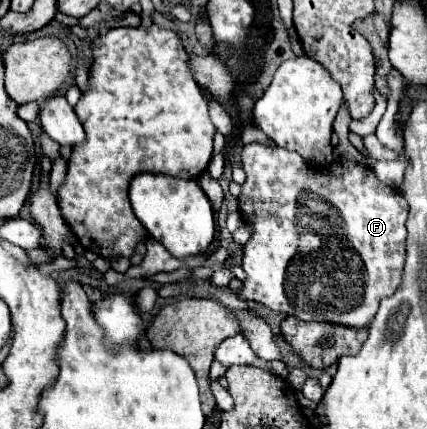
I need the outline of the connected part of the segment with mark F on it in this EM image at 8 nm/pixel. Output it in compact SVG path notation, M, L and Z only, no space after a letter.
M259 142L245 146L241 160L247 180L241 186L239 212L251 226L251 238L243 246L243 270L247 278L241 290L233 294L305 322L365 328L373 320L373 314L377 314L381 298L393 294L401 282L407 234L405 198L395 188L383 184L373 168L357 162L333 162L317 170L297 152Z

